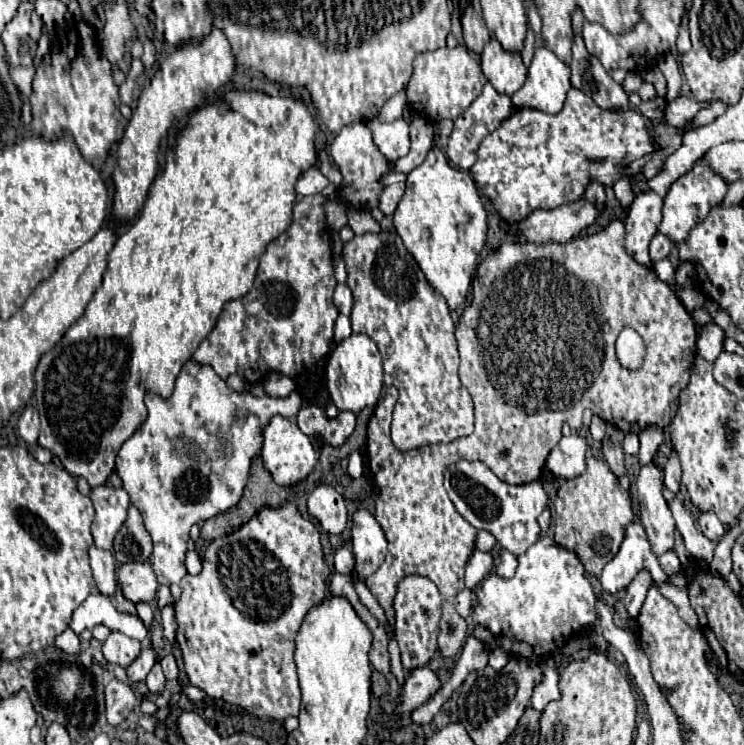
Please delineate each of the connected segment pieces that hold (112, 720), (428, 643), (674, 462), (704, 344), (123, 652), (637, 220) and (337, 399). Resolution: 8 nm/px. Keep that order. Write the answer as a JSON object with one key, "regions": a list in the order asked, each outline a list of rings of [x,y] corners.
{"regions":[[[[117,678],[105,686],[105,702],[107,702],[107,722],[111,726],[121,724],[139,704],[131,686]]],[[[405,576],[397,584],[397,592],[393,598],[395,612],[395,638],[401,650],[403,670],[409,672],[417,666],[425,666],[433,654],[437,652],[437,636],[439,636],[439,620],[441,620],[441,594],[437,586],[425,576]]],[[[672,450],[671,458],[665,466],[665,474],[673,474],[673,486],[677,486],[679,490],[679,484],[681,484],[681,464],[679,464],[679,457],[675,450]]],[[[709,322],[701,328],[701,338],[697,340],[697,354],[701,354],[705,360],[715,362],[717,356],[723,352],[723,340],[725,332],[715,322]]],[[[111,632],[103,642],[103,656],[107,662],[127,668],[141,652],[141,642],[133,640],[121,632]]],[[[651,190],[639,192],[629,206],[629,214],[625,220],[625,248],[641,264],[651,264],[647,246],[651,238],[657,234],[657,224],[663,218],[661,208],[663,198]]],[[[351,334],[335,346],[327,360],[327,388],[339,410],[359,414],[365,406],[375,406],[383,388],[383,366],[377,344],[367,334]]]]}

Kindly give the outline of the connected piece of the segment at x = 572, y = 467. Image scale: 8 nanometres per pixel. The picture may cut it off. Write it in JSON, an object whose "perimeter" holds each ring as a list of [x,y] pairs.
{"perimeter":[[[561,438],[561,442],[549,452],[545,470],[555,478],[575,478],[585,470],[585,438]]]}

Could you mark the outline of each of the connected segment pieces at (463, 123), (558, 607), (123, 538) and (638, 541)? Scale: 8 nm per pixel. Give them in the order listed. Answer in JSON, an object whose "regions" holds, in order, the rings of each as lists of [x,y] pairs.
{"regions":[[[[489,82],[483,86],[483,92],[473,100],[473,104],[455,120],[455,126],[453,126],[453,134],[449,136],[449,146],[447,146],[447,156],[451,158],[451,162],[461,168],[461,170],[469,170],[475,160],[477,160],[477,150],[479,150],[479,144],[481,140],[489,134],[487,128],[497,130],[499,124],[509,118],[513,114],[513,104],[511,104],[511,98],[505,96],[505,94],[499,94]]],[[[541,536],[519,556],[519,568],[511,580],[503,580],[497,574],[487,576],[473,606],[475,638],[485,642],[489,650],[501,648],[507,654],[527,656],[535,662],[595,622],[595,594],[583,564],[575,552],[557,546],[547,536]]],[[[129,506],[127,520],[125,520],[123,528],[117,532],[113,548],[119,548],[119,556],[115,556],[115,558],[117,558],[121,564],[125,564],[125,562],[145,562],[145,560],[149,560],[149,556],[151,556],[151,536],[149,536],[149,532],[143,528],[143,518],[141,518],[141,514],[139,514],[139,510],[137,510],[135,506]]],[[[633,520],[631,524],[625,526],[625,536],[621,542],[621,548],[617,556],[607,562],[601,574],[601,586],[609,594],[617,594],[629,586],[629,582],[637,576],[637,572],[647,570],[651,572],[655,582],[667,580],[667,574],[659,566],[655,554],[649,548],[645,528],[639,520]]]]}

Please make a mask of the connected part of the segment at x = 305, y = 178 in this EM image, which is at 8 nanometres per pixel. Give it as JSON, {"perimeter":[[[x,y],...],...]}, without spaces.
{"perimeter":[[[317,166],[309,168],[307,172],[303,172],[295,184],[295,192],[301,196],[309,196],[309,194],[319,194],[327,188],[329,180],[321,174],[321,170]]]}

